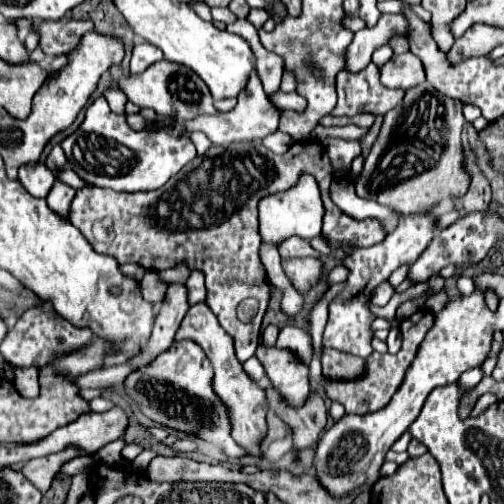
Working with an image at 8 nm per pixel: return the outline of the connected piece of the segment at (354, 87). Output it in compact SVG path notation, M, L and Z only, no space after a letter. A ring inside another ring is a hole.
M370 63L360 73L340 71L336 77L338 103L330 115L354 117L358 113L372 113L376 117L394 109L402 97L402 89L386 89L380 83L380 67Z

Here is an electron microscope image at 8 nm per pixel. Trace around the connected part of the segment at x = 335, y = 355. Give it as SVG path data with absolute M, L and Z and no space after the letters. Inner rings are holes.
M322 349L320 355L322 363L322 375L332 381L344 381L344 377L360 377L366 371L366 359L346 355L336 349Z

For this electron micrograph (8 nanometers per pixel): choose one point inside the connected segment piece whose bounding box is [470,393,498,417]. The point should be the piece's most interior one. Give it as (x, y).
(484, 401)

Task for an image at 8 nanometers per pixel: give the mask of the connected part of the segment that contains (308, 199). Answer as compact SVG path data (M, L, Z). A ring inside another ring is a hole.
M302 175L298 185L292 187L290 191L274 193L274 195L268 195L260 201L260 237L262 237L262 243L270 243L270 245L278 247L282 243L282 239L288 239L294 235L310 241L320 233L322 217L324 217L324 205L320 199L318 183L310 175Z

